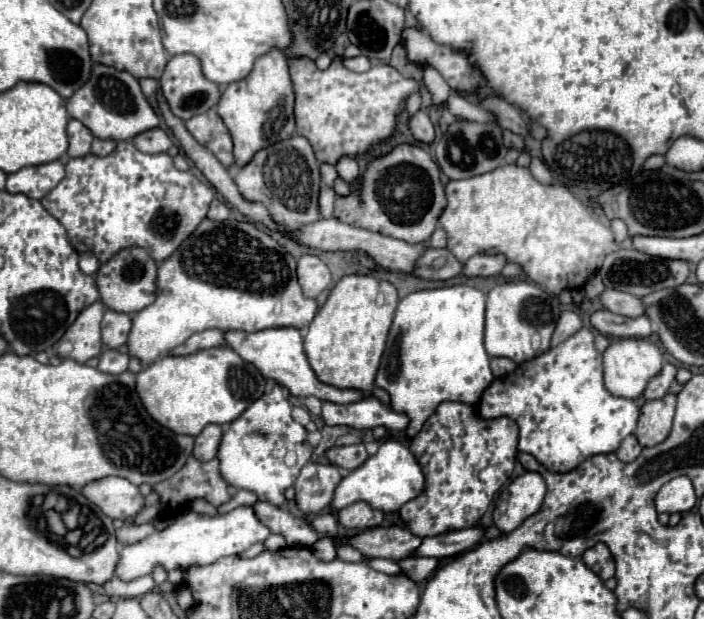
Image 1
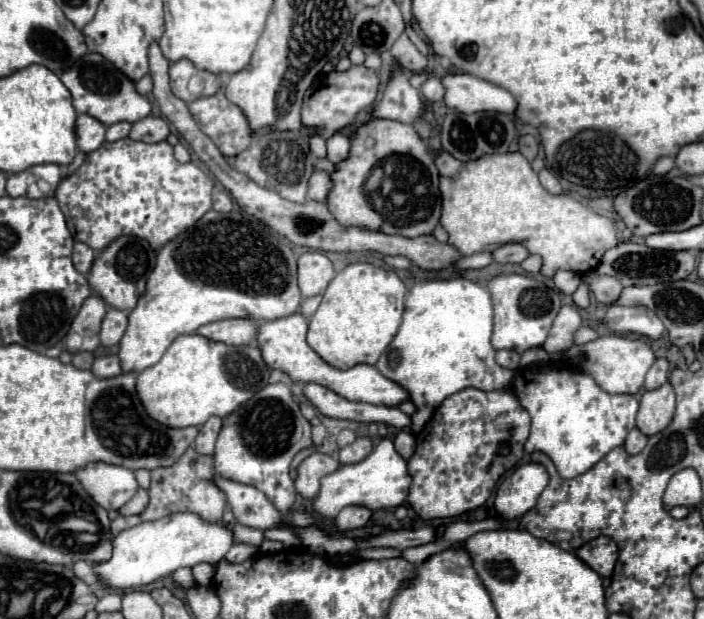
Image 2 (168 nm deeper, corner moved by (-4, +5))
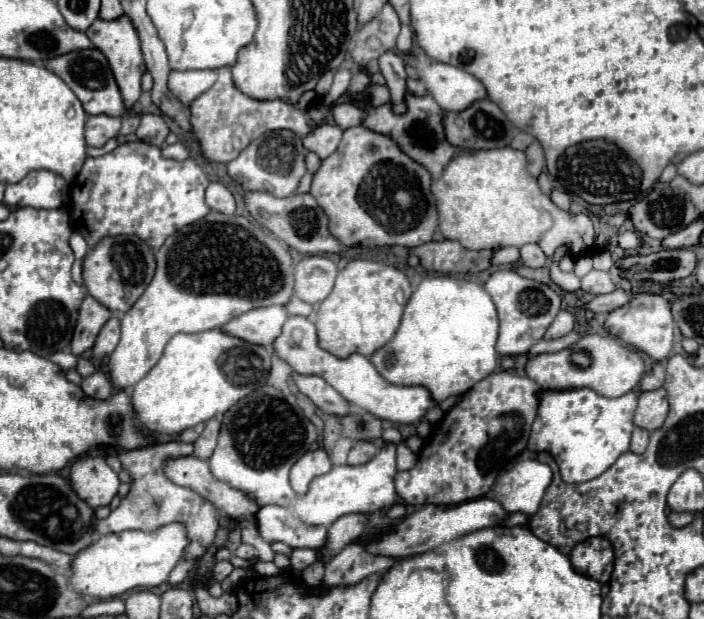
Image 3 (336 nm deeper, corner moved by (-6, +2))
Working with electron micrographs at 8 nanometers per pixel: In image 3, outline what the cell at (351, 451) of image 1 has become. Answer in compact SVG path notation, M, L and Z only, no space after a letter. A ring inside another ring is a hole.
M356 442L348 454L348 464L364 464L376 454L376 446L372 442Z

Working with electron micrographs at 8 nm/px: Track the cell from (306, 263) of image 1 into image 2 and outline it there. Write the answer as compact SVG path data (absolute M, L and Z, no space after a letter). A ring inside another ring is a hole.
M310 251L298 259L298 287L302 297L320 295L334 277L334 265L322 251Z

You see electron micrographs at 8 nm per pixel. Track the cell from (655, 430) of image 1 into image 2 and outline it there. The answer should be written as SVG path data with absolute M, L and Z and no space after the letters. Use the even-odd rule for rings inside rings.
M670 383L654 391L646 391L640 399L636 427L648 437L656 435L670 425L674 411L676 411L676 393Z

